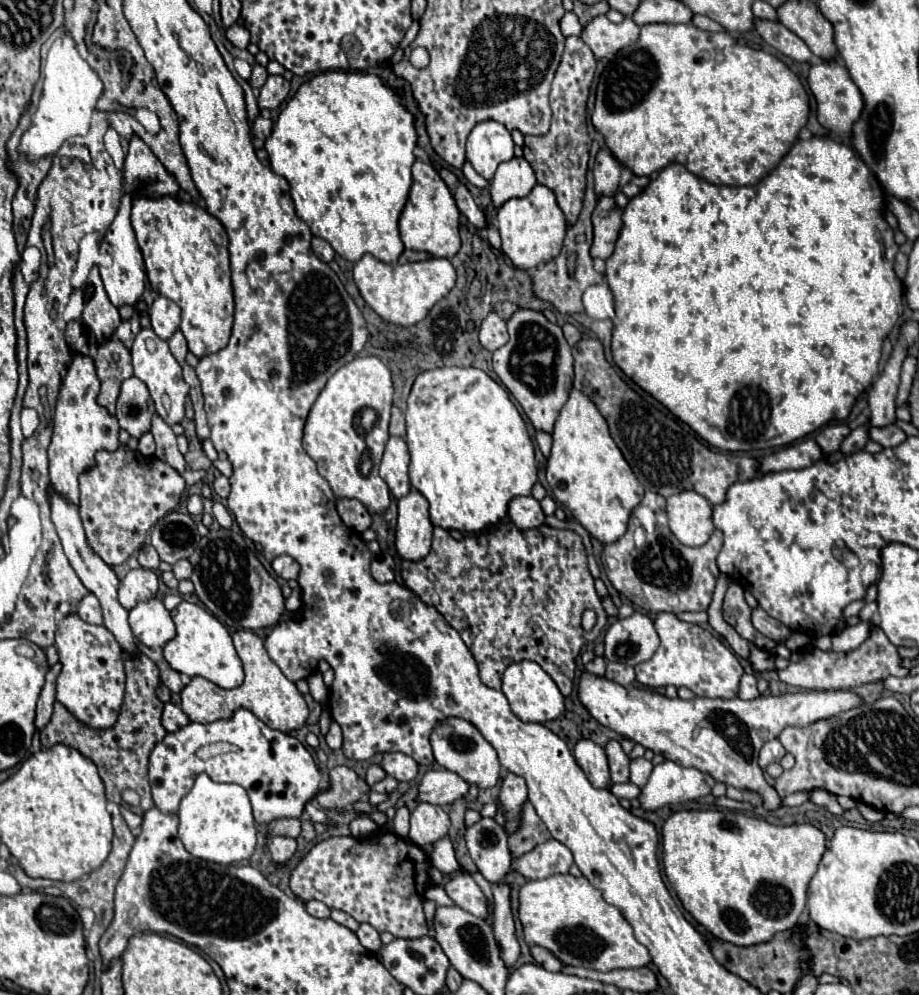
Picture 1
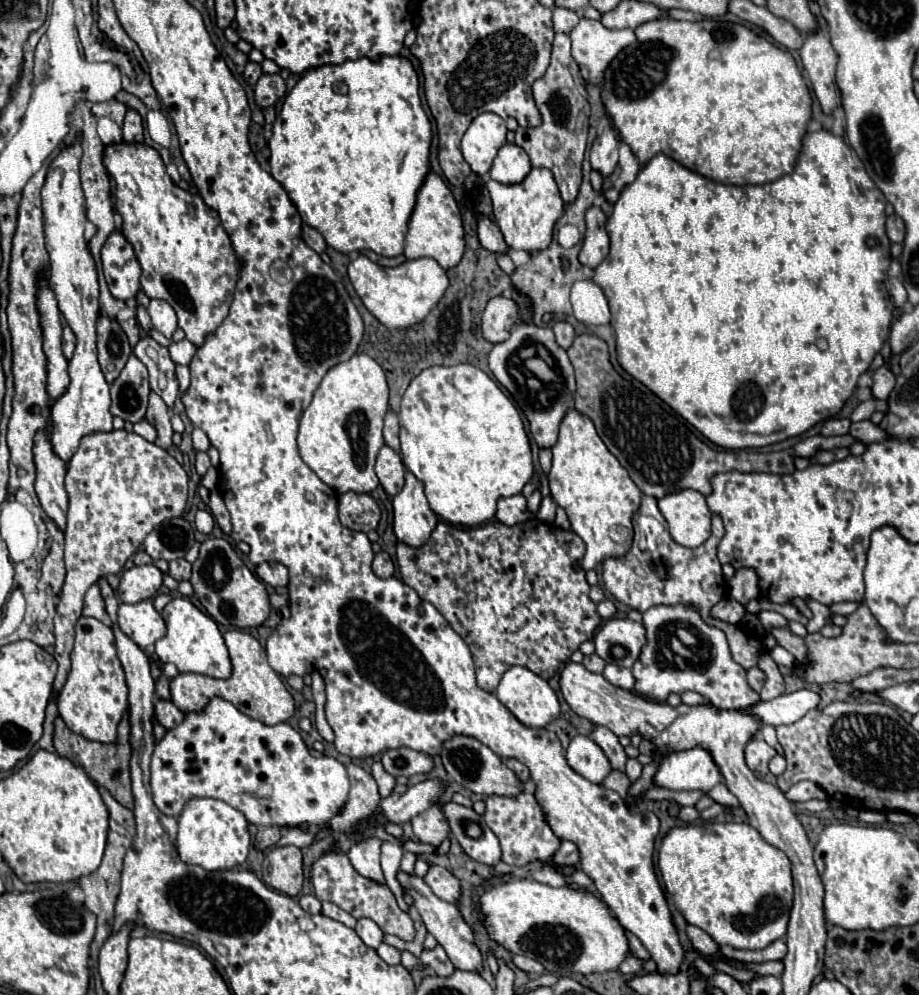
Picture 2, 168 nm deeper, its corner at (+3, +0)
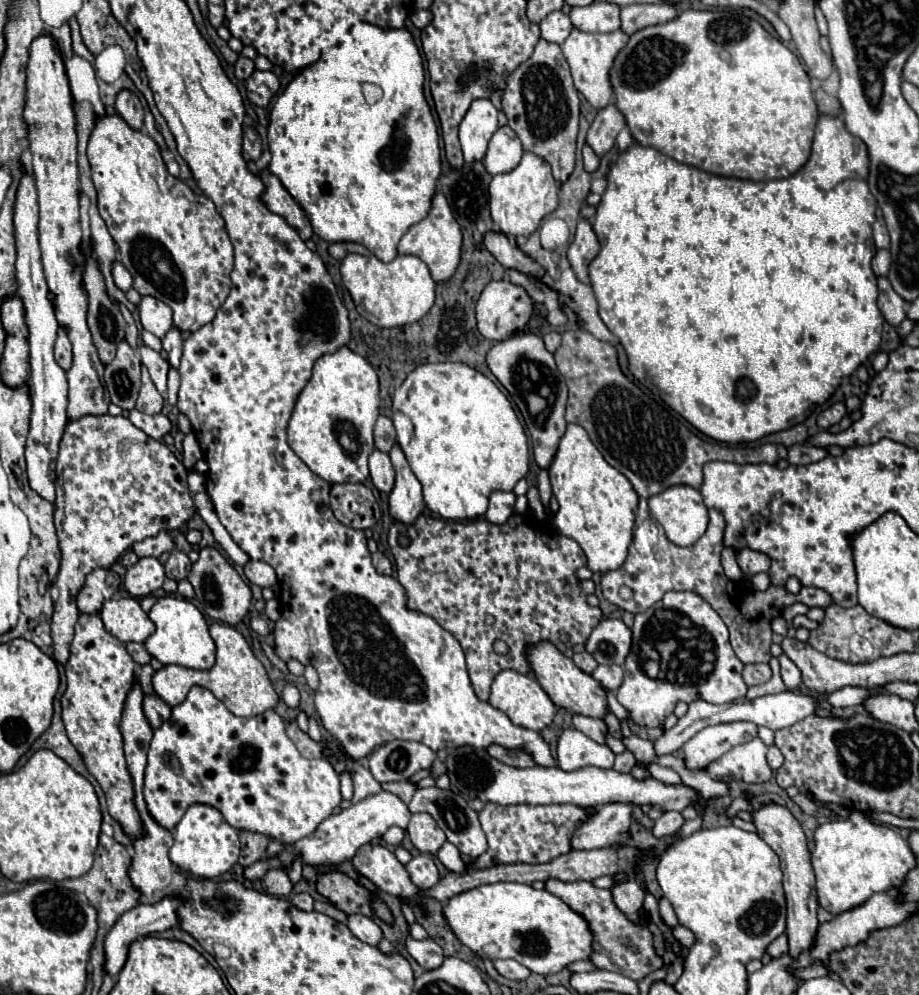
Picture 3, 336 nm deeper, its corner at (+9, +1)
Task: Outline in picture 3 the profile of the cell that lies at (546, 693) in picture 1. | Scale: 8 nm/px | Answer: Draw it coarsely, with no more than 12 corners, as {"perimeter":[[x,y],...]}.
{"perimeter":[[504,670],[488,702],[538,732],[556,706],[534,678]]}

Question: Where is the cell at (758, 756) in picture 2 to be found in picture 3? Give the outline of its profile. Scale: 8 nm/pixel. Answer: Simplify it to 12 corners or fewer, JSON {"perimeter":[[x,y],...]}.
{"perimeter":[[734,746],[706,770],[724,782],[768,782],[768,746]]}

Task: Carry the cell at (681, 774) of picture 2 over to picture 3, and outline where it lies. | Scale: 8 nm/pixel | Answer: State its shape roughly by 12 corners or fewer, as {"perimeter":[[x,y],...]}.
{"perimeter":[[752,722],[716,724],[692,736],[682,758],[706,770],[736,744],[756,738]]}

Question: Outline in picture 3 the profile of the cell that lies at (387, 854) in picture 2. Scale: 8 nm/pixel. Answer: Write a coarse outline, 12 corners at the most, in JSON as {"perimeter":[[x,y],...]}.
{"perimeter":[[408,932],[406,950],[424,968],[444,962],[442,948],[432,940],[414,940]]}

